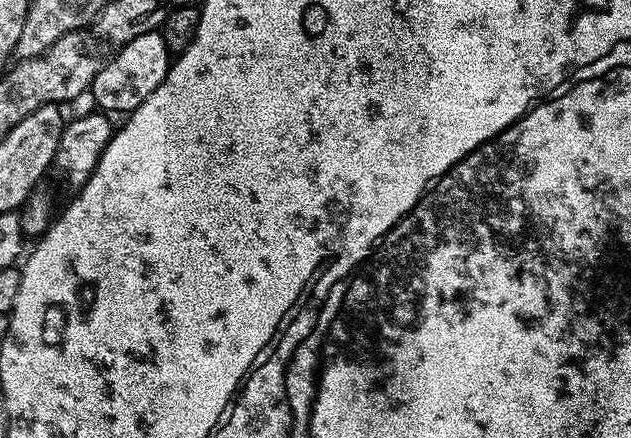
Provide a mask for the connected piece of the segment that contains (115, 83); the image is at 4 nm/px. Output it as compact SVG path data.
M161 32L136 35L132 43L128 43L119 51L103 69L98 72L96 79L88 90L89 96L94 96L94 101L99 110L107 114L122 113L129 115L133 109L140 107L160 83L164 83L164 75L170 70L172 54L170 48L164 43Z

